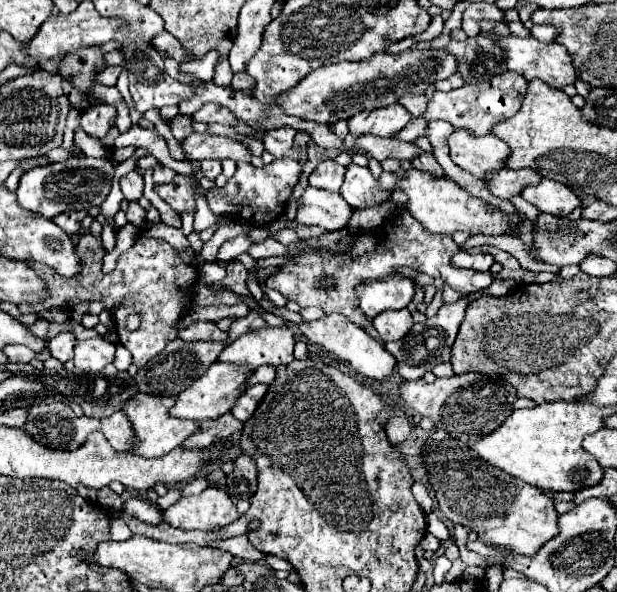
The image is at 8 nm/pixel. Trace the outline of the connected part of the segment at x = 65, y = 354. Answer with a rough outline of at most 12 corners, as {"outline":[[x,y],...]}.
{"outline":[[62,331],[48,341],[52,357],[70,361],[74,343],[72,331]]}

